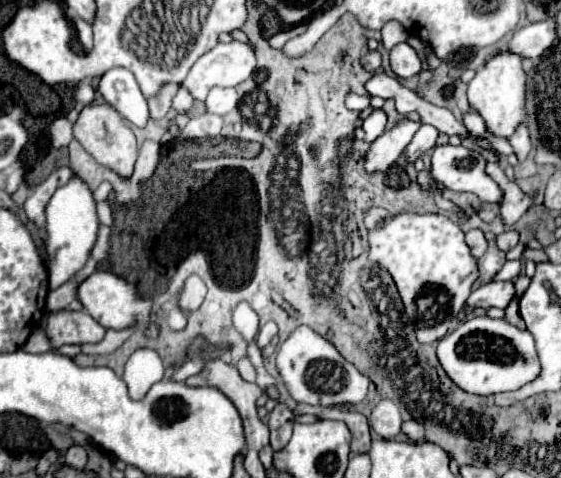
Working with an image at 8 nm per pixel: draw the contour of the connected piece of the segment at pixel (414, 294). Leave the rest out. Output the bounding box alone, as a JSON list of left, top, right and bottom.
[370,214,478,344]

